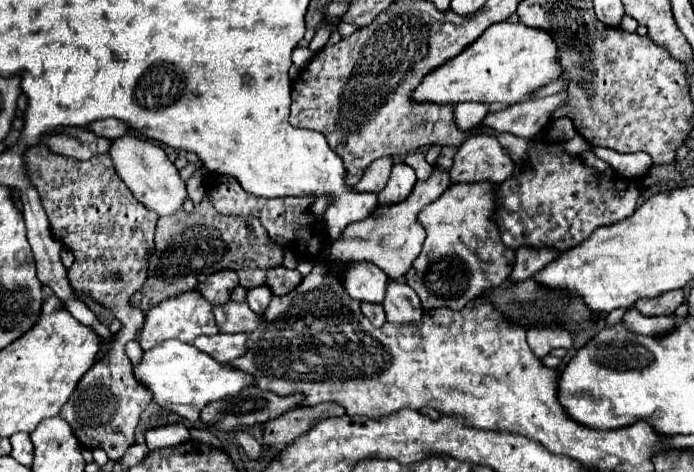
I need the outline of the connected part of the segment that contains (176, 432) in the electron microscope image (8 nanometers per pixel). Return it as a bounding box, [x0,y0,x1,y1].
[146,423,190,449]

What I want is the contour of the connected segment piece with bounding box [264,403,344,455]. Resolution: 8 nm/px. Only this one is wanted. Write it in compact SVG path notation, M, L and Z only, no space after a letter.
M320 403L314 407L300 405L296 409L290 409L282 417L276 417L276 419L264 423L264 429L266 429L264 441L272 447L272 453L278 455L298 435L312 429L312 425L316 425L316 419L322 421L328 417L338 417L342 413L344 413L344 409L338 403Z

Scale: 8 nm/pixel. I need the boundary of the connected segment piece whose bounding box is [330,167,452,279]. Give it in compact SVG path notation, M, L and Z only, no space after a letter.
M434 167L432 175L426 181L418 181L408 195L406 201L396 205L380 205L368 219L360 223L350 223L342 237L330 245L330 261L332 263L348 263L348 261L370 261L388 273L390 279L404 277L410 269L412 261L418 257L420 247L424 243L424 229L418 221L418 213L438 199L446 187L450 187L450 171Z

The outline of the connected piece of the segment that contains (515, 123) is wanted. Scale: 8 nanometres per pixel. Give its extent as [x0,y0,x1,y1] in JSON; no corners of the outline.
[484,91,568,139]

